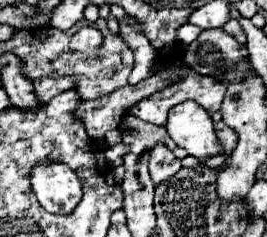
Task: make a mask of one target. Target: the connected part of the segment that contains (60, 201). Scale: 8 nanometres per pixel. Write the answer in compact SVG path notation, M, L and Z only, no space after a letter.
M37 163L31 171L31 187L41 207L55 215L71 213L81 201L81 181L65 163Z

